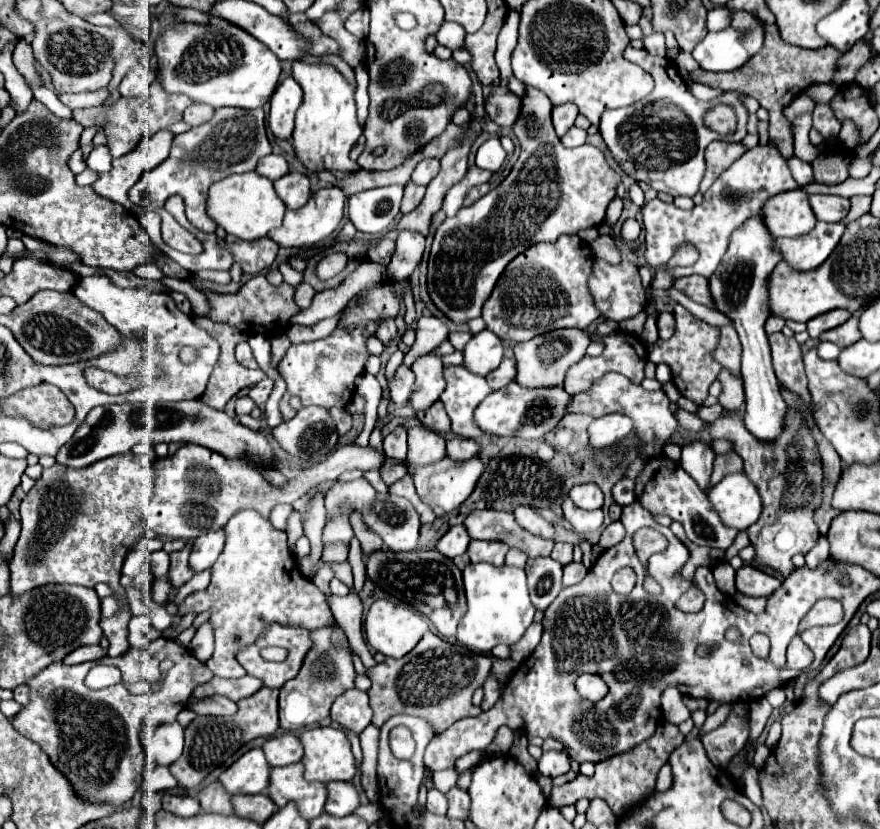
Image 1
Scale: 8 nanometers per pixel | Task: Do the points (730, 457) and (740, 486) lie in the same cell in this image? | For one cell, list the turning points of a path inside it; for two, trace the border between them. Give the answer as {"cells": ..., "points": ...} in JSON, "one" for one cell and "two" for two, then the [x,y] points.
{"cells":"two","points":[[711,488],[713,486],[716,486],[725,476],[744,471]]}

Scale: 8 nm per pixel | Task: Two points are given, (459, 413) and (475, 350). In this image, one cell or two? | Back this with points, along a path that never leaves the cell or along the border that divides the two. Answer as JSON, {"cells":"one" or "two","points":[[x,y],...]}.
{"cells":"two","points":[[462,365],[469,372],[472,372],[473,374],[479,376],[486,377]]}

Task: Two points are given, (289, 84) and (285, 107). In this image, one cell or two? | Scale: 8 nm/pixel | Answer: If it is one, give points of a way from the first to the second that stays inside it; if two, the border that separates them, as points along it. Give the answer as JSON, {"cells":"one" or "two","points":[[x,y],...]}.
{"cells":"one","points":[[282,104]]}

